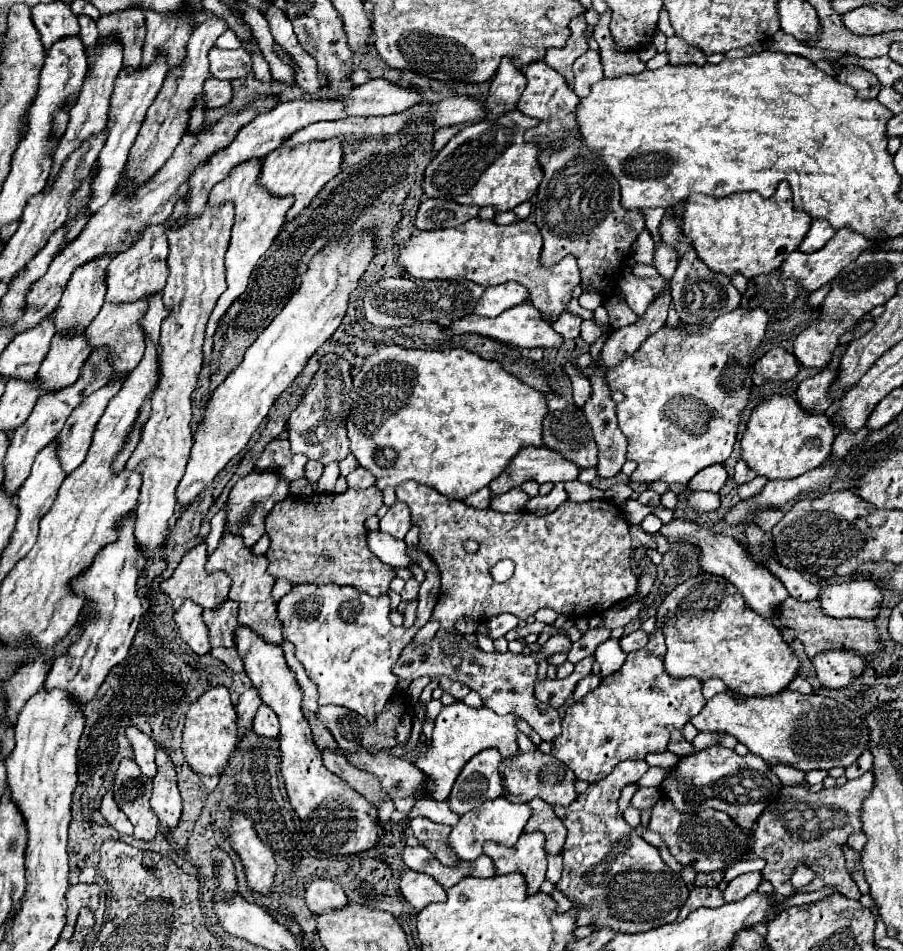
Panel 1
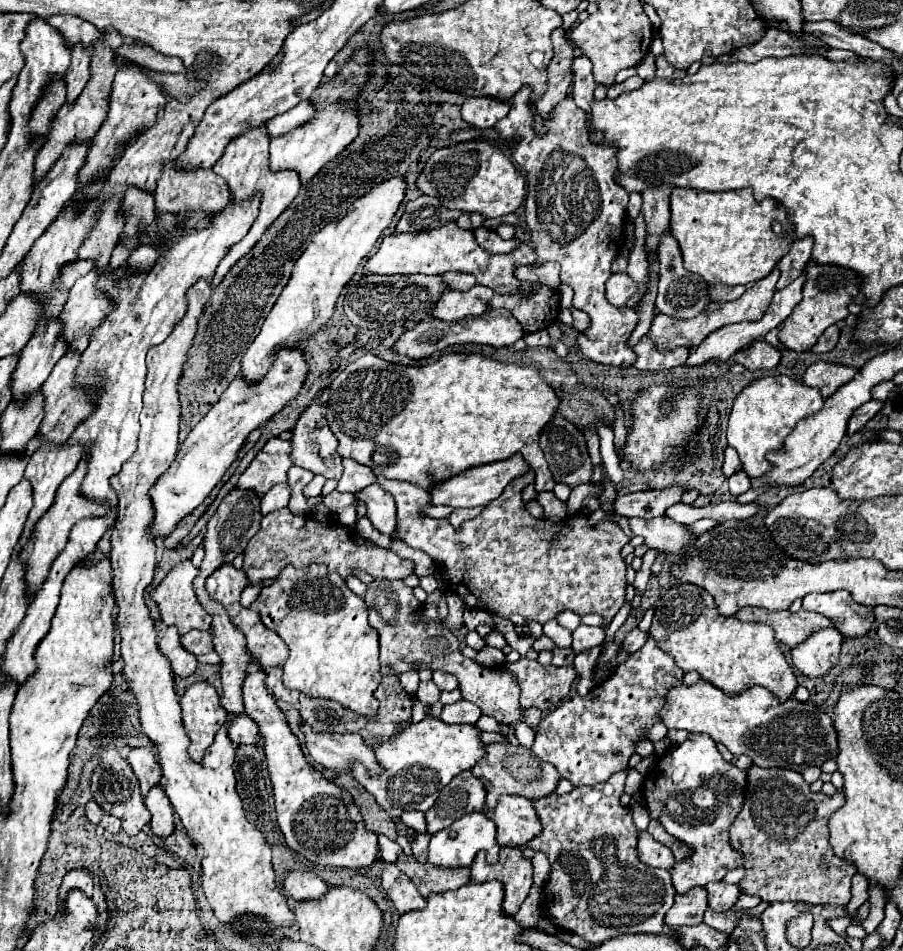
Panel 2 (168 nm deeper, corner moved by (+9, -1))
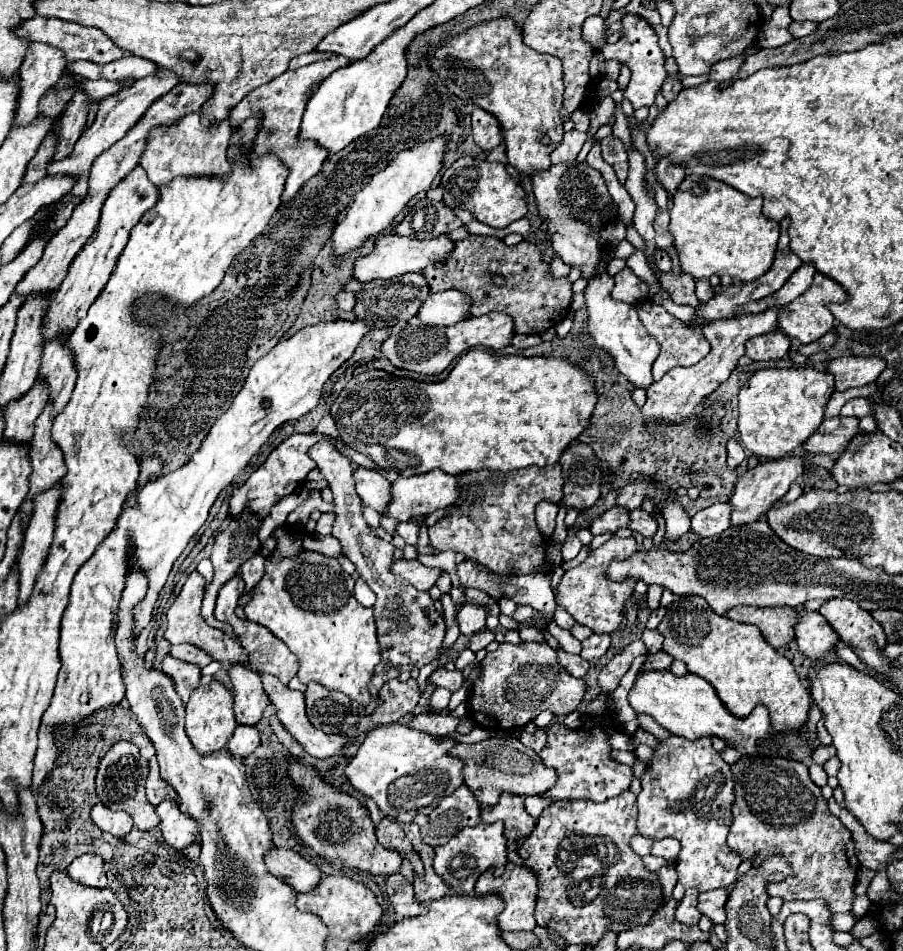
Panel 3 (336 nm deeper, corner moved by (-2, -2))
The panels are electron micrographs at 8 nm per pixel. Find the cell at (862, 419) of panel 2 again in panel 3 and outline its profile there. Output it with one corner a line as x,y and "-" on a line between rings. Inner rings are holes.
831,417
803,443
811,455
829,455
845,451
847,443
859,433
859,417

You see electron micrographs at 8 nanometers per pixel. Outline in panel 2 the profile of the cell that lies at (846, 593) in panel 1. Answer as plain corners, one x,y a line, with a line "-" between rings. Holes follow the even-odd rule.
846,590
830,594
810,594
804,598
804,610
826,616
844,638
866,636
874,626
872,608
858,606
858,602
854,602
850,594
846,594

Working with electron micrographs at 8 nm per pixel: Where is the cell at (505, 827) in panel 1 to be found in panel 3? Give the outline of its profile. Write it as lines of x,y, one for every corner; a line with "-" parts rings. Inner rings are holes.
479,823
475,827
465,827
461,833
457,833
449,843
441,845
435,849
435,871
437,875
441,875
449,887
461,887
467,895
473,893
475,881
479,879
479,875
493,867
495,875
501,875
501,871
505,871
507,863
507,839
503,835
503,823

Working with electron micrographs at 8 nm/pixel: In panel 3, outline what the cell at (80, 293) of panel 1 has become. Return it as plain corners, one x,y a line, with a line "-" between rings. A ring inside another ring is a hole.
37,377
35,385
21,399
17,399
17,403
9,403
9,407
5,407
7,427
3,435
7,441
15,441
15,443
31,441
35,419
39,417
39,413
47,403
47,391
49,385
45,383
45,379

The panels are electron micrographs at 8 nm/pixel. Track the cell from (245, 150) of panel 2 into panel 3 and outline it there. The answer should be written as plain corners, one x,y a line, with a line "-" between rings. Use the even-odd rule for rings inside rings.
335,57
335,59
327,59
327,61
317,61
305,67
299,67
295,71
285,71
283,75
279,75
277,79
257,87
257,91
251,91
249,97
241,99
241,103
237,103
237,107
233,107
233,111
229,113
229,123
233,125
233,131
237,131
237,127
247,121
249,117
257,117
259,119
259,131
251,143
251,147
245,145
235,145
229,143
227,147
227,159
229,163
235,163
239,167
249,167
249,155
277,155
277,159
281,159
281,163
289,169
287,175
287,183
285,183
285,191
281,195
281,205
289,205
301,191
301,187
319,173
327,151
311,141
297,141
297,133
299,133
299,125
301,125
301,117
311,93
311,87
321,83
327,75
331,75
335,69
343,67
351,63
351,59
347,57

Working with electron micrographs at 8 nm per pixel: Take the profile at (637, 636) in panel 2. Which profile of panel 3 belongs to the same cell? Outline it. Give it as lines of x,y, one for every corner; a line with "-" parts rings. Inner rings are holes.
645,629
641,639
643,639
643,643
647,645
647,651
649,651
649,653
655,653
655,651
657,651
657,649
661,649
661,645
663,645
663,637
661,637
661,633
659,633
659,631

